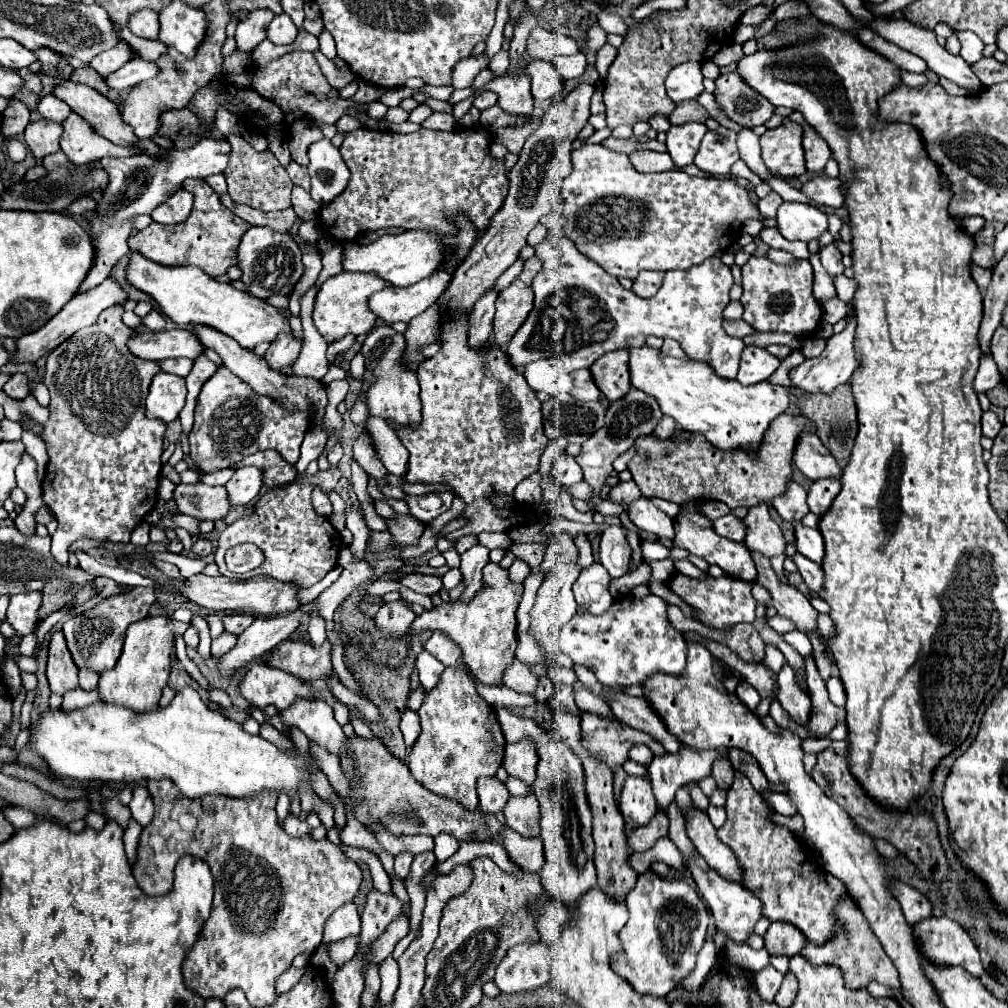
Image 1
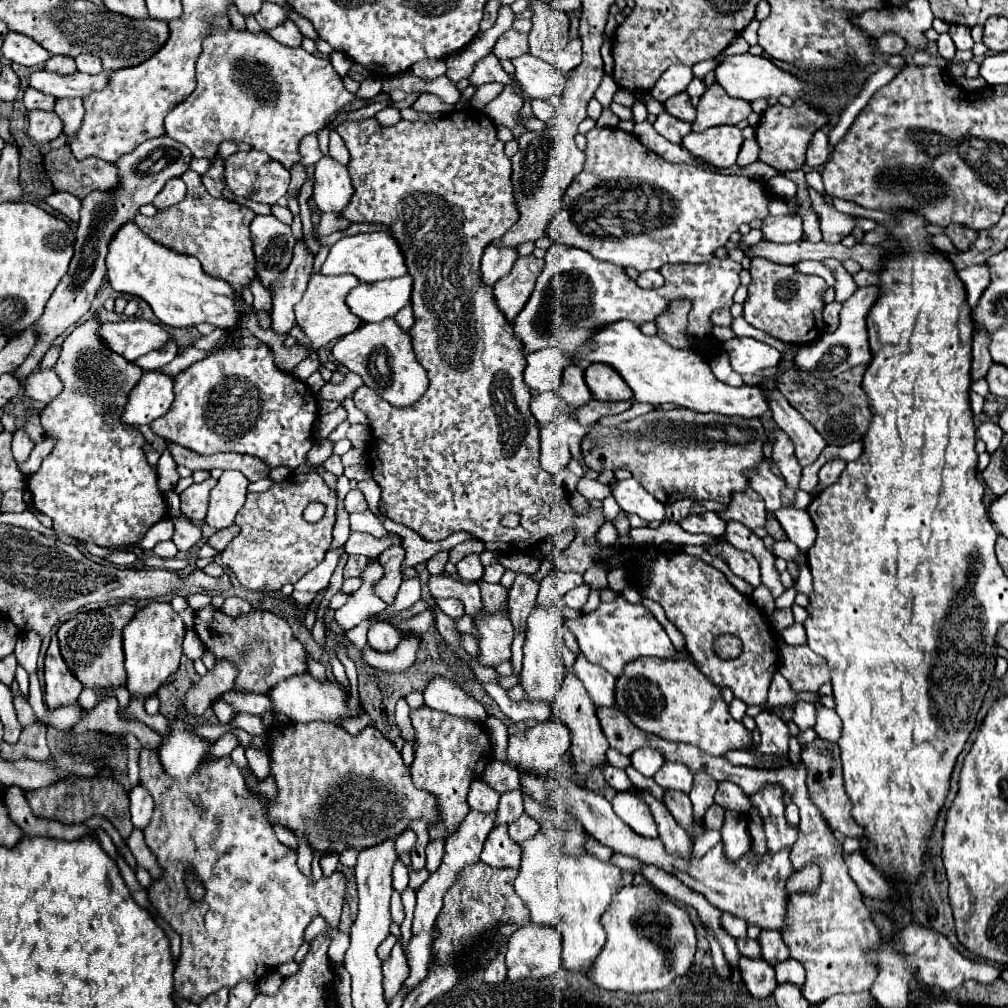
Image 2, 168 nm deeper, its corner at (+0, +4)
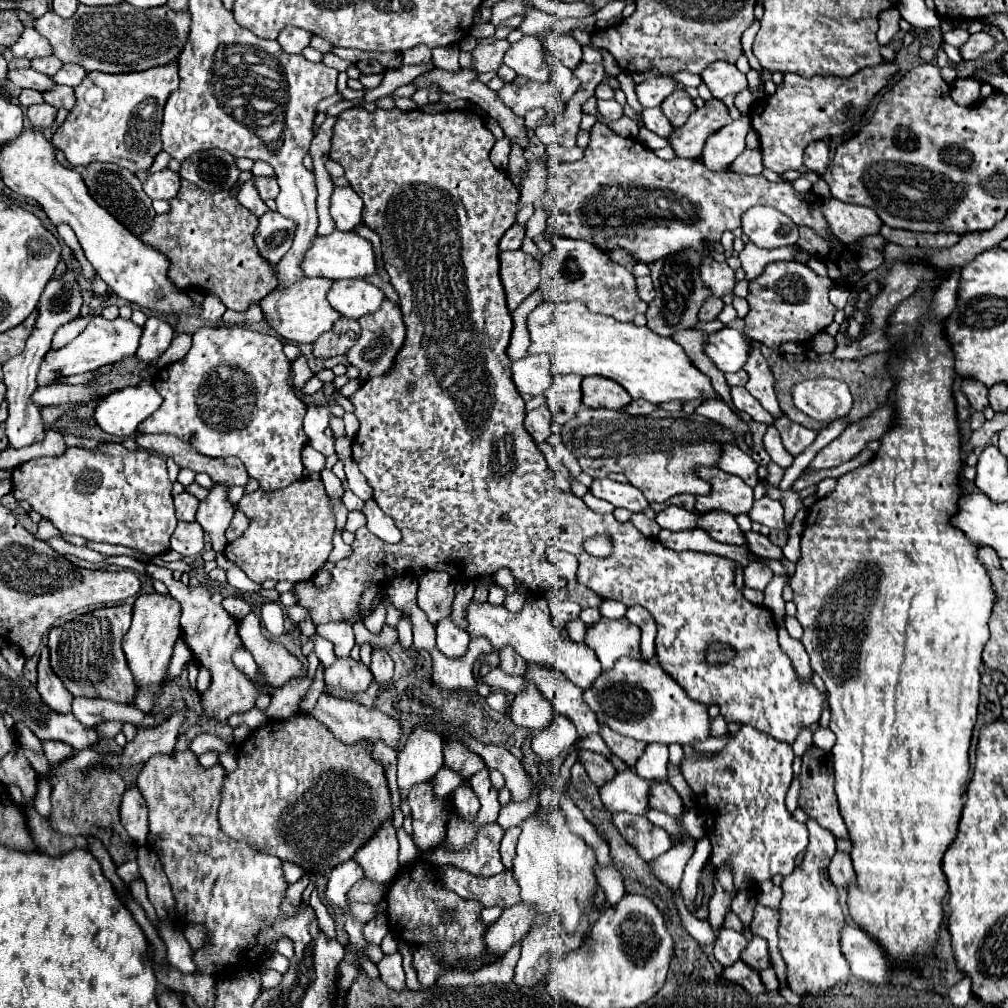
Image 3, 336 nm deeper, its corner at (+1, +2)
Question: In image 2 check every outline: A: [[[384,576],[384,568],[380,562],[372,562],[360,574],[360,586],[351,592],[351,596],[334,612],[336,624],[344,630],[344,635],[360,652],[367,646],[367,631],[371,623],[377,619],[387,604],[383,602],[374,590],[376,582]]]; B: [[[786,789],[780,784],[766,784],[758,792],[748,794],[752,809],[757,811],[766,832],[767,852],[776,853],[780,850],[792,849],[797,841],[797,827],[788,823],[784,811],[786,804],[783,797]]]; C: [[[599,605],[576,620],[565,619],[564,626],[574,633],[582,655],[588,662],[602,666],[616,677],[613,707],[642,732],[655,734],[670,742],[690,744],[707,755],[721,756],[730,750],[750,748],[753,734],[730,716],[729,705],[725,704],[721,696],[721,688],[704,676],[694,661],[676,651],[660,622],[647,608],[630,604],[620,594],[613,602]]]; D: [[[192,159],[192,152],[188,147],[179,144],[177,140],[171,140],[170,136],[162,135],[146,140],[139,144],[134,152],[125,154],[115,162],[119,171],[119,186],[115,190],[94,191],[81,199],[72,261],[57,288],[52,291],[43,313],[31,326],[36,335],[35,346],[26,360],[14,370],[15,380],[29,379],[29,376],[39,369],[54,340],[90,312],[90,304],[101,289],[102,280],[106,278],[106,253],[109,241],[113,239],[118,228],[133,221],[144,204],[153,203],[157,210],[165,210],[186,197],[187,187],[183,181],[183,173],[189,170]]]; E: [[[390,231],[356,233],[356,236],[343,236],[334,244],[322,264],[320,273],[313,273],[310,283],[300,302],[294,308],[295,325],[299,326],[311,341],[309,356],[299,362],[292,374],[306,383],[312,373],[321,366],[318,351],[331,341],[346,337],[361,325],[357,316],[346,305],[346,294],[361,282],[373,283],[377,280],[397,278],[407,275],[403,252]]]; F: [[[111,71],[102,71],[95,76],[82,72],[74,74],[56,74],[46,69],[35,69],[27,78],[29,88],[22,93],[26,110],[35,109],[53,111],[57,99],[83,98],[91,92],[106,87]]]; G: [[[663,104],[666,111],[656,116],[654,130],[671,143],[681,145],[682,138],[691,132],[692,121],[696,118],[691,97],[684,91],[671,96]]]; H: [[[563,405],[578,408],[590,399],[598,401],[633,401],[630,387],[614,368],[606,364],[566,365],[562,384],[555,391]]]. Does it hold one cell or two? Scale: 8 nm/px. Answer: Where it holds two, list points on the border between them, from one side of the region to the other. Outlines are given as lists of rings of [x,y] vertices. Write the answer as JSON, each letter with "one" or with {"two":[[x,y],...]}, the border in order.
{"A":{"two":[[378,615],[372,615],[363,619],[345,632]]},"B":"one","C":{"two":[[680,655],[676,658],[637,657],[632,659],[616,677]]},"D":{"two":[[182,177],[169,179],[153,198],[153,202]]},"E":{"two":[[319,274],[349,273],[360,282]]},"F":{"two":[[29,88],[34,87],[39,91],[52,95],[56,99]]},"G":{"two":[[665,112],[667,111],[671,115],[691,123]]},"H":{"two":[[584,366],[583,379],[592,397]]}}

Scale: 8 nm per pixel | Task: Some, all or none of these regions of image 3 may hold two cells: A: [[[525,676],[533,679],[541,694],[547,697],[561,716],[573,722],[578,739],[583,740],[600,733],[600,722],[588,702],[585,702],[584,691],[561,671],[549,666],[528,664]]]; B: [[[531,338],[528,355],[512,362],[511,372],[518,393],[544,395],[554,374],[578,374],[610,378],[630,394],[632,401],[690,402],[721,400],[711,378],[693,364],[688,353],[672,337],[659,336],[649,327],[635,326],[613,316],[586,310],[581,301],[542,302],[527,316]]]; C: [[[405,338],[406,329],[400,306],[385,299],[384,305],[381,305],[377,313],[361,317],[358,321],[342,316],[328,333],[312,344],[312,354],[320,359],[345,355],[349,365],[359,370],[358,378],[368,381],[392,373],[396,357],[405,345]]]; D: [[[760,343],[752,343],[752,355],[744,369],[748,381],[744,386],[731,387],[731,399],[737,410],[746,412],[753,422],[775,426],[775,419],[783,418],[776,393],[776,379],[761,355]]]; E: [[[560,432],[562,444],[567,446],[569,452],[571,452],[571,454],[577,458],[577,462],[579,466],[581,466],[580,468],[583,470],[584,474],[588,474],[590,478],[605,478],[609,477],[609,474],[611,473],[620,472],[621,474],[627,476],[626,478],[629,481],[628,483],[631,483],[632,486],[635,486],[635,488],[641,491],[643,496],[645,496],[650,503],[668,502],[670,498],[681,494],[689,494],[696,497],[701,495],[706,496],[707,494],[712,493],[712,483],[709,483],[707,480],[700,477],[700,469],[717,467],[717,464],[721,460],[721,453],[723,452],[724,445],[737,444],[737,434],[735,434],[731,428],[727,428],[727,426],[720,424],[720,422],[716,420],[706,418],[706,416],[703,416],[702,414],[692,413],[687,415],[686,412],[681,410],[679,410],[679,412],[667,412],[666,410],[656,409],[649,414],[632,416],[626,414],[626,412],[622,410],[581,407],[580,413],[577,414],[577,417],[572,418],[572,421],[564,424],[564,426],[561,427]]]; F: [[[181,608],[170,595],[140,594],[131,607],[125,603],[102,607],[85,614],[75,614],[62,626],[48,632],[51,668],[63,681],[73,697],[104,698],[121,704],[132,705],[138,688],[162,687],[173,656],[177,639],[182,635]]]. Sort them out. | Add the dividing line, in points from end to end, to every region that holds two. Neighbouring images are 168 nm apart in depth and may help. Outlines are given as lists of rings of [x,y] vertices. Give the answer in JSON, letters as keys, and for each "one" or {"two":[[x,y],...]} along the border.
{"A":"one","B":{"two":[[528,354],[546,353],[550,358],[553,374]]},"C":{"two":[[358,321],[361,329],[360,333],[351,347],[343,354]]},"D":{"two":[[744,386],[759,402],[775,418]]},"E":"one","F":{"two":[[132,607],[129,626],[122,635],[121,649],[124,653],[127,667],[138,687]]}}

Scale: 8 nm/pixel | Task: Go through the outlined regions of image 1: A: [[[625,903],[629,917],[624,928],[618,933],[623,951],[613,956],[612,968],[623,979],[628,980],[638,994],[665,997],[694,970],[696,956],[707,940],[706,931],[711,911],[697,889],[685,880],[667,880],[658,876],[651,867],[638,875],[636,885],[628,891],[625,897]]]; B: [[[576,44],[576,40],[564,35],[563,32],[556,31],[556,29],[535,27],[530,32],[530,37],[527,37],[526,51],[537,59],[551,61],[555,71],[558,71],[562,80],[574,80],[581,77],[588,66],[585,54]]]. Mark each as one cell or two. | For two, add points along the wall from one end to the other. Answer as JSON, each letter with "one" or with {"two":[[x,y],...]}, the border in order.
{"A":"one","B":{"two":[[580,51],[570,55],[562,56],[556,54],[551,60]]}}

